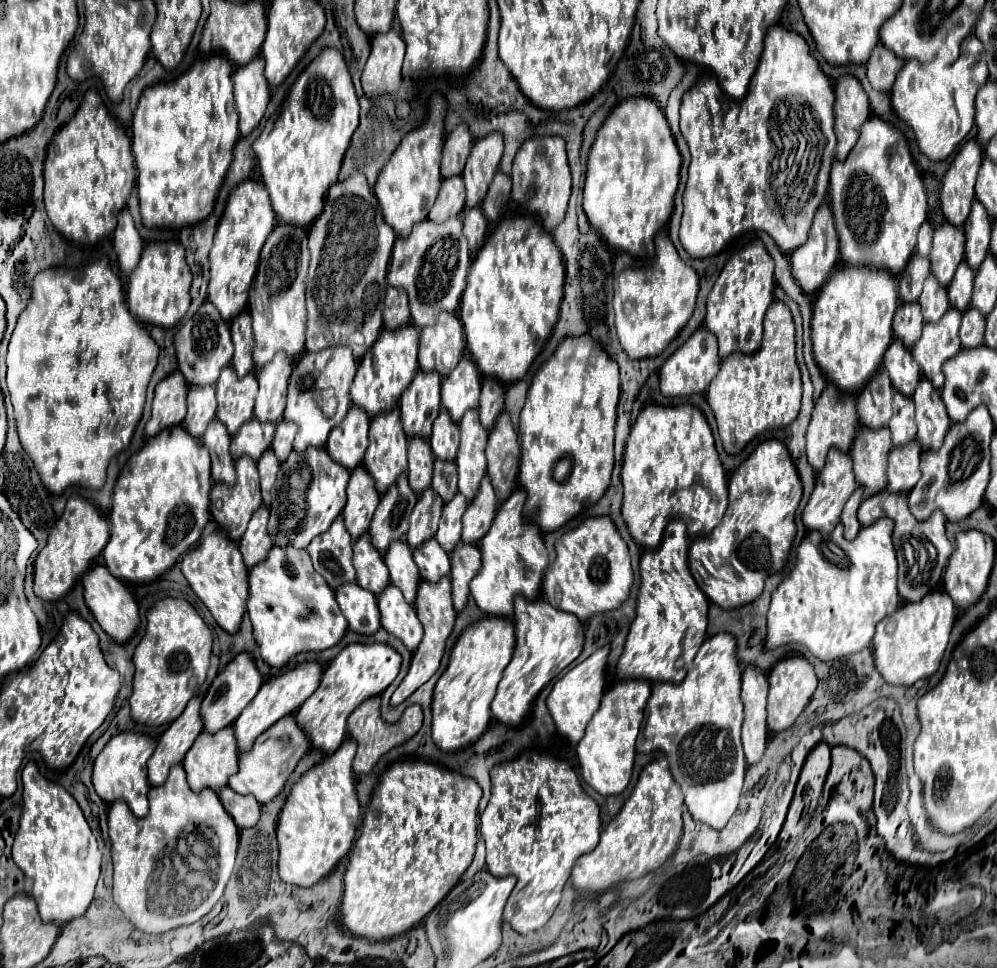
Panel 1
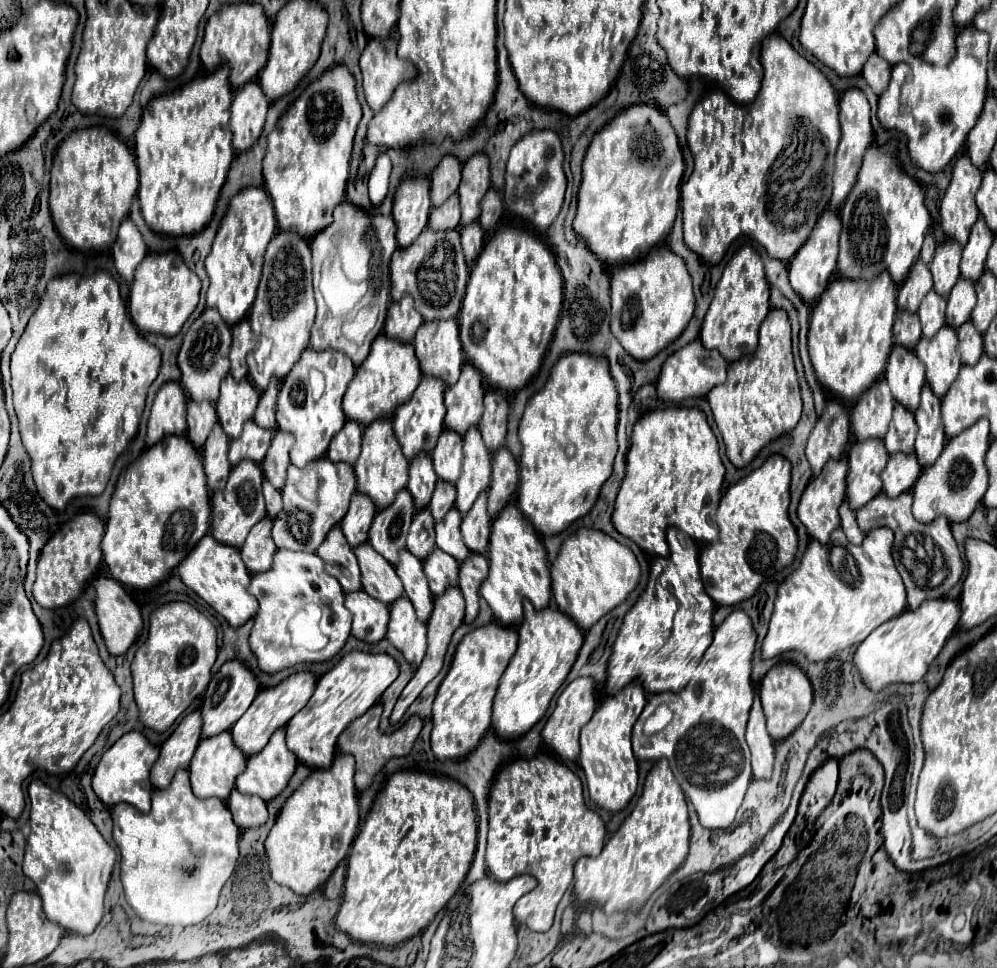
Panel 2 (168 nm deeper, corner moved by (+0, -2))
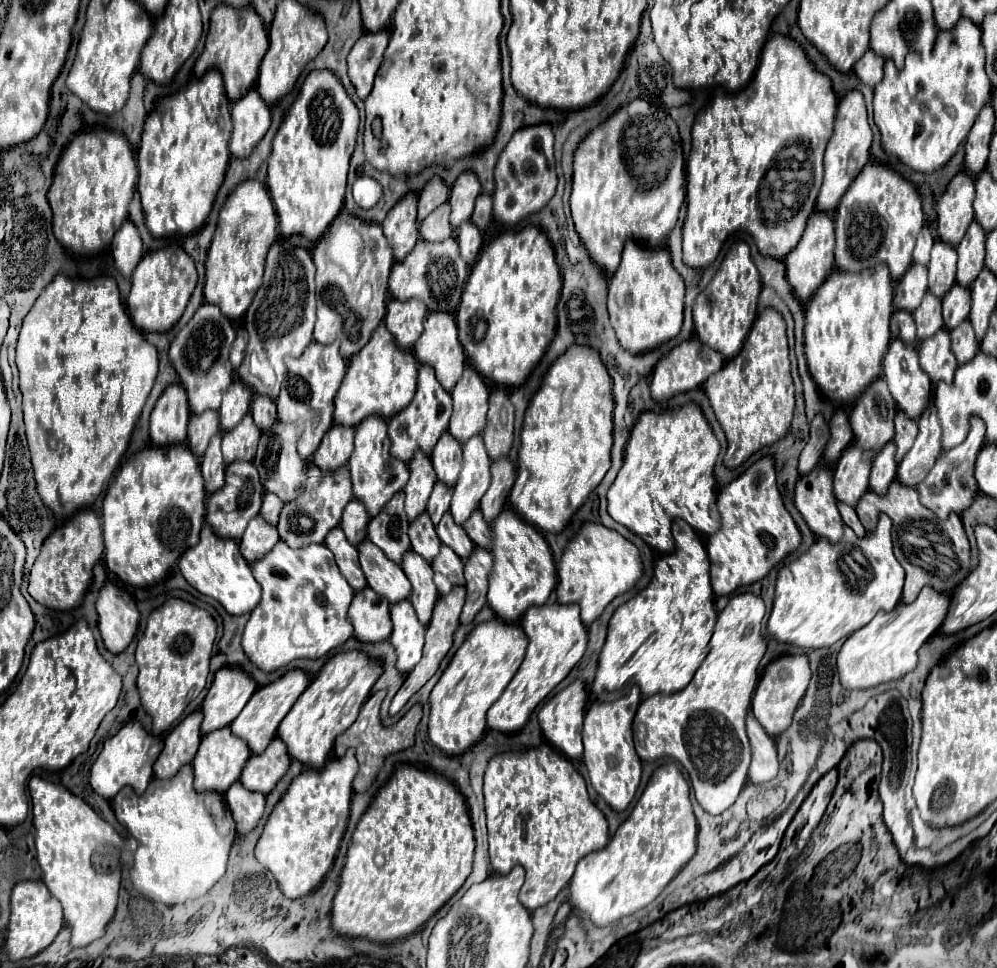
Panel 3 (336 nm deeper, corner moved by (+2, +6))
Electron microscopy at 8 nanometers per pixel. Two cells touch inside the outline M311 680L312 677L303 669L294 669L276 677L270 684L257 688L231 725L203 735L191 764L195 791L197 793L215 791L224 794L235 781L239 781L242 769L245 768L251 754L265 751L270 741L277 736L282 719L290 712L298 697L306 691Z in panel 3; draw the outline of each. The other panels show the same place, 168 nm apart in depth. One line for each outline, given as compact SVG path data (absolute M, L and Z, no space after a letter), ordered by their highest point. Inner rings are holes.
M294 669L294 671L288 671L282 676L276 677L273 682L266 684L266 686L259 686L244 709L240 711L238 717L229 725L232 734L242 738L247 743L251 754L263 753L270 741L277 736L277 729L282 719L290 712L298 697L306 691L311 680L312 677L306 674L303 669Z
M229 726L217 729L203 735L198 752L192 761L194 773L193 786L197 793L215 791L224 794L235 781L239 781L242 769L245 768L247 761L251 757L251 751L247 743L242 738L232 734Z

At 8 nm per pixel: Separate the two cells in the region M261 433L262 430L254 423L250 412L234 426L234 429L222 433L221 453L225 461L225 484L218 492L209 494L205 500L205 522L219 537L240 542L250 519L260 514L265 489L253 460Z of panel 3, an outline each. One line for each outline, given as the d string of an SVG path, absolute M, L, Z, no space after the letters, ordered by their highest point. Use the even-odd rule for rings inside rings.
M248 412L238 425L230 431L222 433L221 453L225 466L234 461L253 462L262 430L254 423L254 418Z
M234 461L225 466L225 484L218 492L209 494L205 500L205 522L219 537L235 539L240 542L250 519L257 517L262 508L262 482L253 462Z

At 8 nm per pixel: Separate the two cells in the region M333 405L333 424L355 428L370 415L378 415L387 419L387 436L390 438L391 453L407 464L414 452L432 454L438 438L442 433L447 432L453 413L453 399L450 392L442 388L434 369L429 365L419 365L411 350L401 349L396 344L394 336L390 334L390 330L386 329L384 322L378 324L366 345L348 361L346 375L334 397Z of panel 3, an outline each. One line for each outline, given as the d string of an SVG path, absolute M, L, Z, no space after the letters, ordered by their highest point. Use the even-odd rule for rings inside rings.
M384 322L378 324L366 345L348 361L346 375L333 401L333 424L355 428L370 415L392 418L414 397L419 366L411 350L401 349L396 344Z
M420 365L414 397L406 408L387 420L387 436L390 438L392 455L408 464L414 452L432 454L438 438L448 430L452 413L453 399L450 392L442 388L433 368Z

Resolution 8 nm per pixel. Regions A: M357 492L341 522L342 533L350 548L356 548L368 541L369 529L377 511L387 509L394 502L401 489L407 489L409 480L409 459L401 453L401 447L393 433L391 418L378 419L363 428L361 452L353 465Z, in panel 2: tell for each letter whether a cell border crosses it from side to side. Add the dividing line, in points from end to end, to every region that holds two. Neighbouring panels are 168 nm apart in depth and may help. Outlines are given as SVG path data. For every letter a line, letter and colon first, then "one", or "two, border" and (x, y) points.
A: two, border (357, 492), (366, 495), (377, 510)

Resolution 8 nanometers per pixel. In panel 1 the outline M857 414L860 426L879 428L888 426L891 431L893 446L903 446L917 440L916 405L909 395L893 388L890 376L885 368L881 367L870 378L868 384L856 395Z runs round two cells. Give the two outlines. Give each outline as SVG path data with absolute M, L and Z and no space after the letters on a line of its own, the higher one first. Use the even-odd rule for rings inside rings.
M881 367L868 384L856 395L860 426L879 428L888 426L893 414L893 385L885 368Z
M893 388L893 414L888 422L893 446L903 446L917 440L916 405L909 395Z

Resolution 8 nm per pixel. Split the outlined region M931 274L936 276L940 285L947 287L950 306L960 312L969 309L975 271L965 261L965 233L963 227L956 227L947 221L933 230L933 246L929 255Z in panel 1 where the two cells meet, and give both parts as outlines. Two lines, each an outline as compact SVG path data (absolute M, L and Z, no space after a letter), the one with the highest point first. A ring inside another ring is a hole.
M945 221L933 230L933 246L929 255L931 274L936 276L940 285L948 287L962 260L965 260L963 227Z
M962 260L960 266L954 272L954 278L947 287L950 306L958 309L960 312L969 309L974 278L975 271L965 260Z

